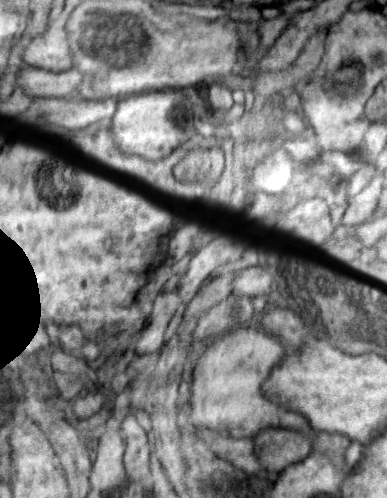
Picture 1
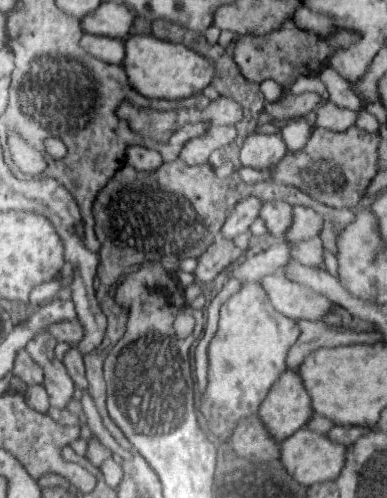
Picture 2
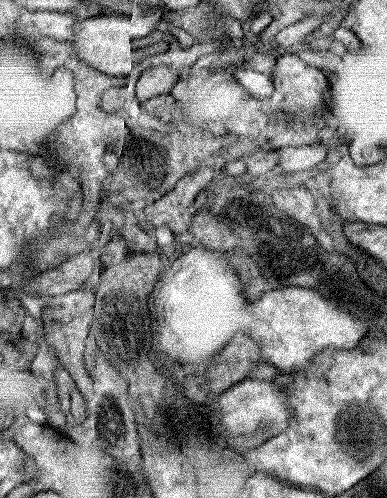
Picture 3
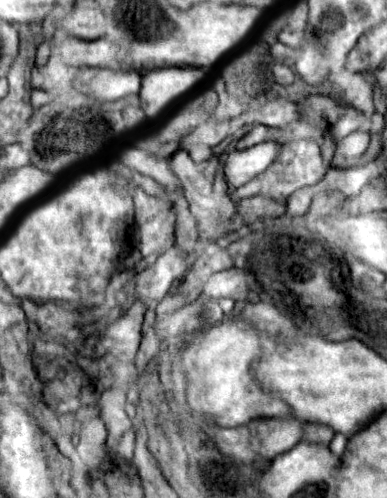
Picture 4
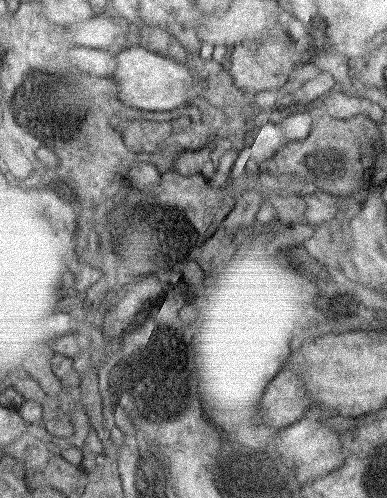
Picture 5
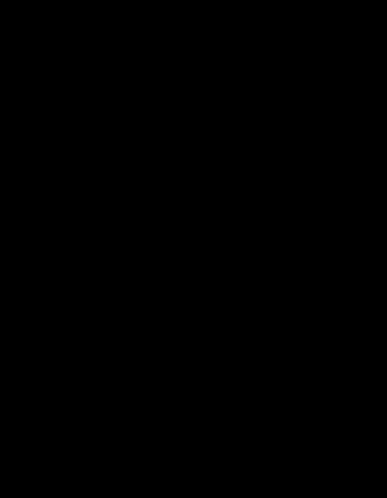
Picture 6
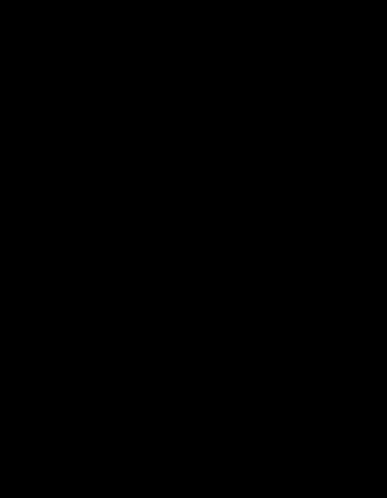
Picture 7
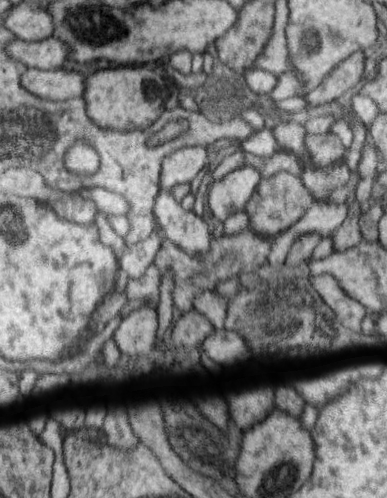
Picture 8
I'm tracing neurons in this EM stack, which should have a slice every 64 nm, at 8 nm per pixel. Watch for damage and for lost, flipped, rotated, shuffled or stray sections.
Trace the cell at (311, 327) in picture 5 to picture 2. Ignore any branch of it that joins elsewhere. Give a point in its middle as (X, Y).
(315, 335)

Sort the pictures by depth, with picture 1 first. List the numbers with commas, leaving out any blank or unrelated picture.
1, 4, 8, 3, 5, 2

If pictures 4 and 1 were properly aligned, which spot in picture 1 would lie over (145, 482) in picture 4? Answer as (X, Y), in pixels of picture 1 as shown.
(158, 497)

